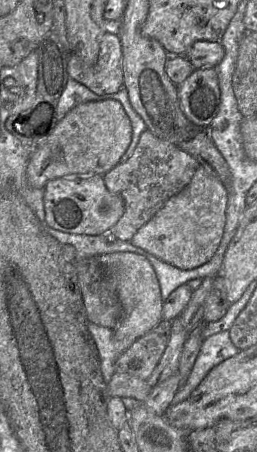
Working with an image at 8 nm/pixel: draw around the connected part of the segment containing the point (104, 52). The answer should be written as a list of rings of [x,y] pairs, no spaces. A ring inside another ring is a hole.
[[[105,33],[100,42],[97,62],[89,66],[70,52],[68,75],[97,95],[116,93],[123,88],[122,50],[115,33]]]

